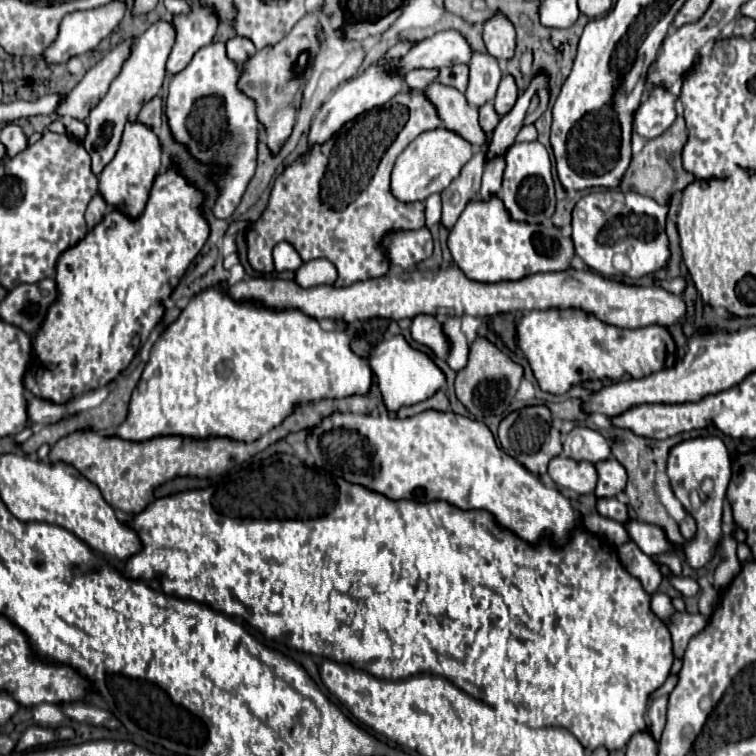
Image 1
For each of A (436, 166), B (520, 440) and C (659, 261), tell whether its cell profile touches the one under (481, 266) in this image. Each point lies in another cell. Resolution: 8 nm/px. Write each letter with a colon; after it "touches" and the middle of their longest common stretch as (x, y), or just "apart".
A: apart
B: apart
C: touches (573, 246)

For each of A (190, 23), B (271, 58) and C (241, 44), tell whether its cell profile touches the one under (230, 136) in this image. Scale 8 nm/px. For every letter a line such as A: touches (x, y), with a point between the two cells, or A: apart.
A: touches (192, 58)
B: touches (247, 94)
C: touches (231, 58)

